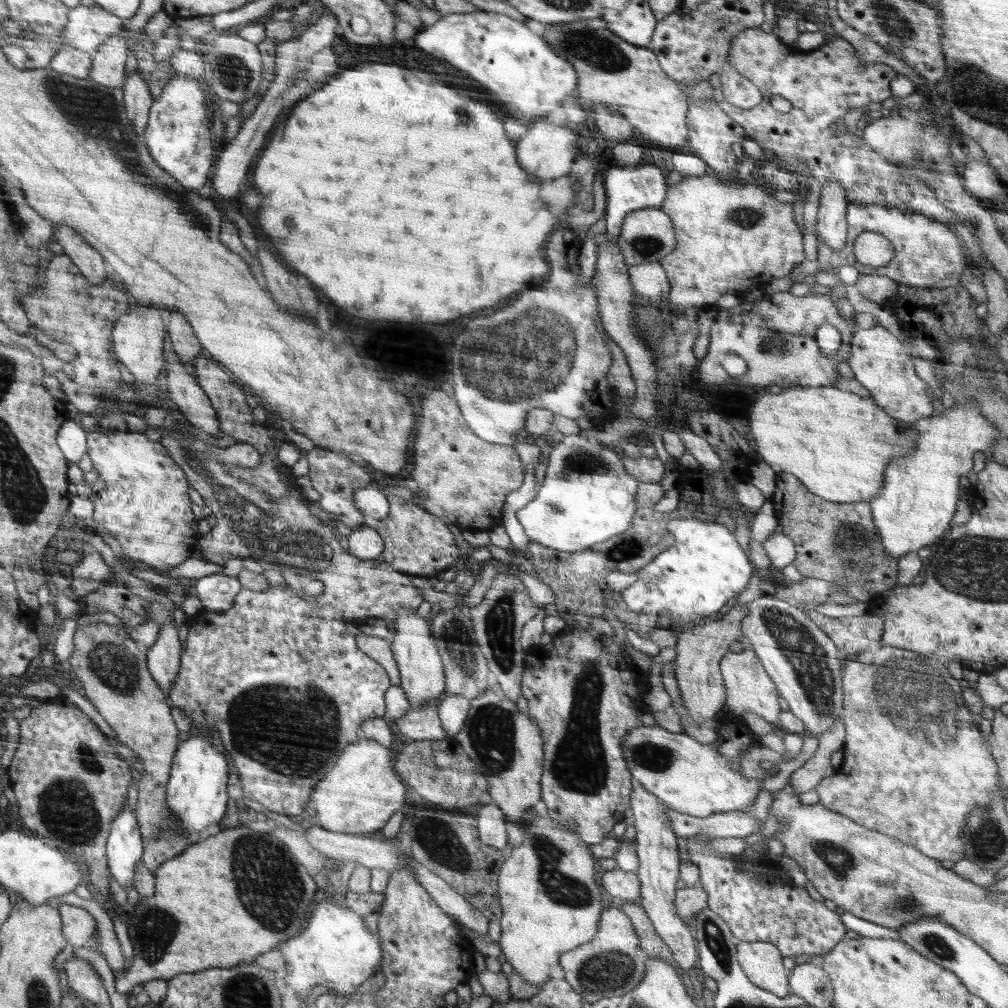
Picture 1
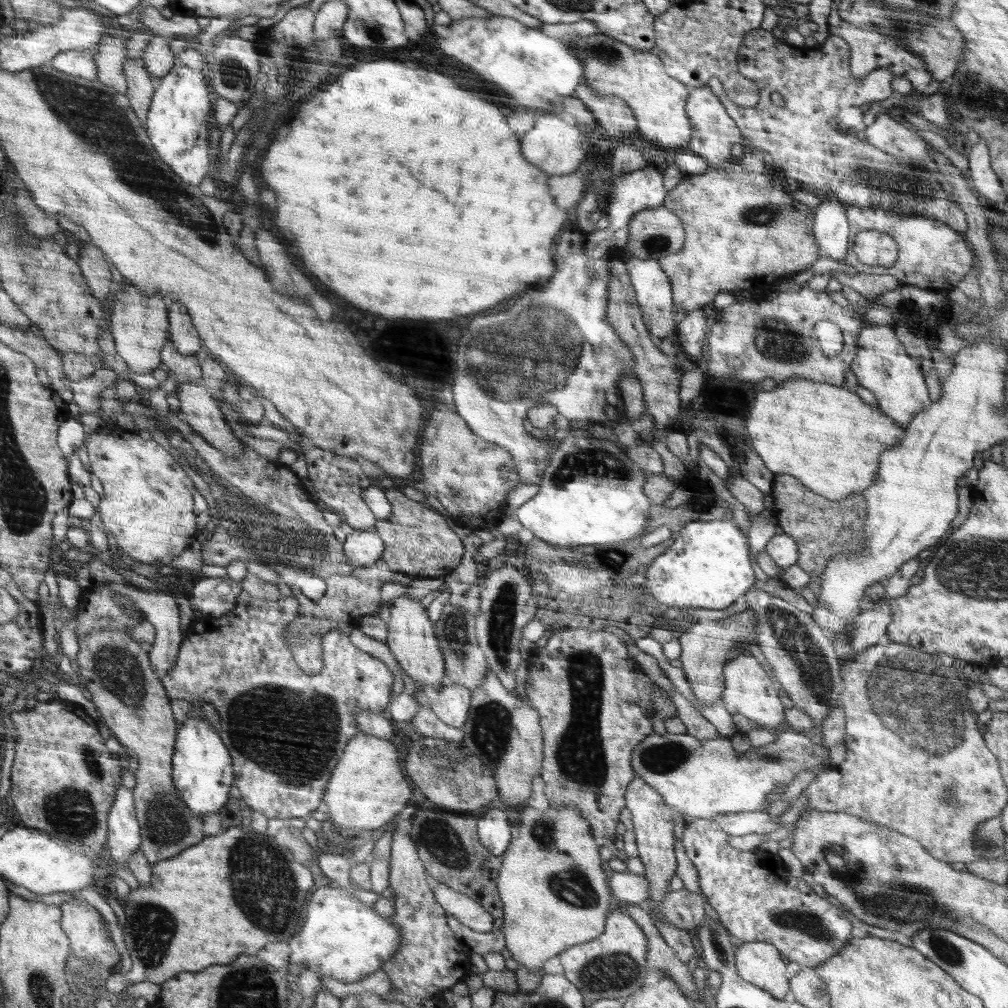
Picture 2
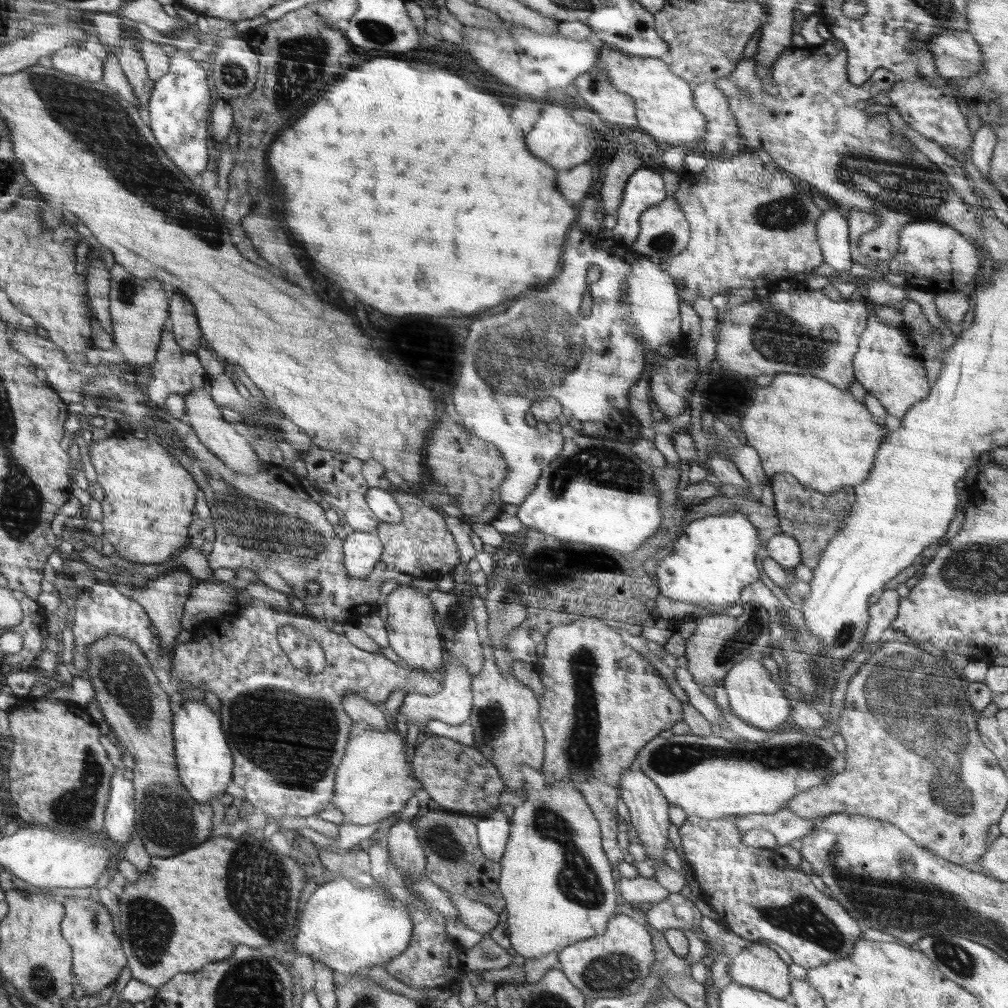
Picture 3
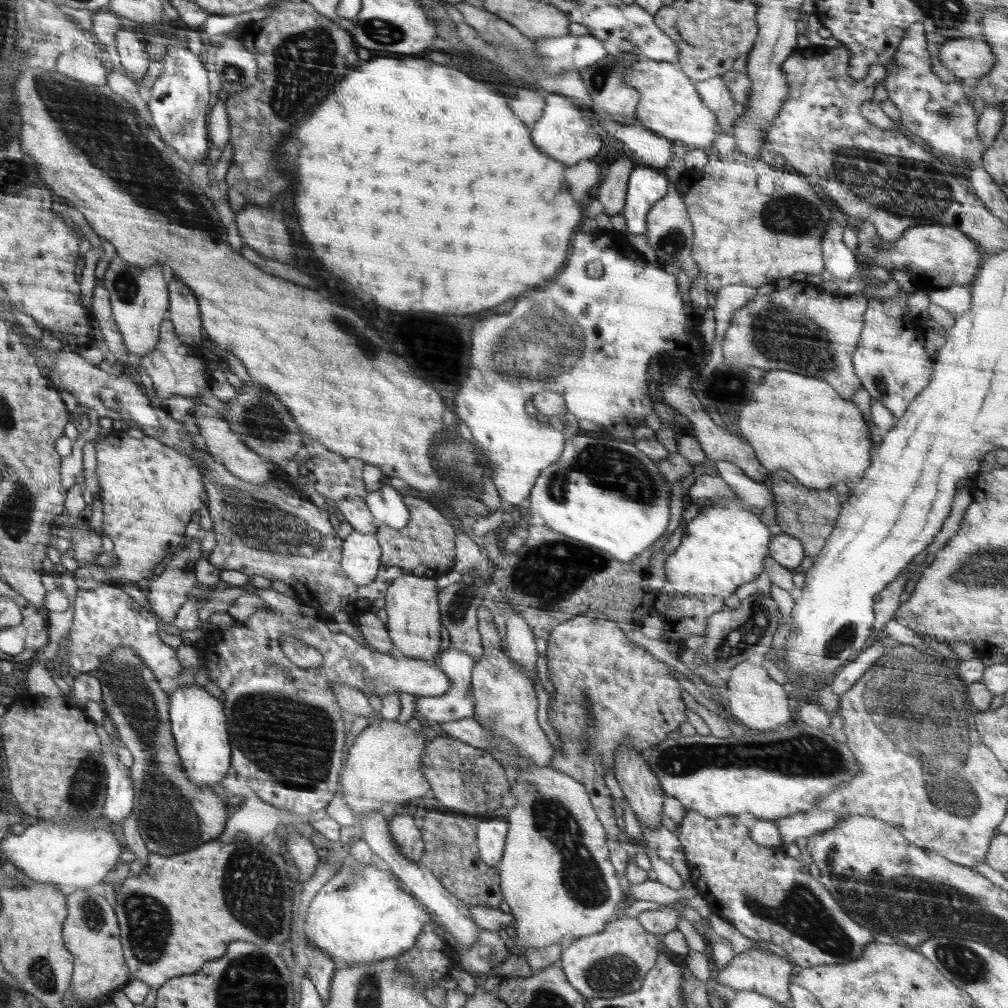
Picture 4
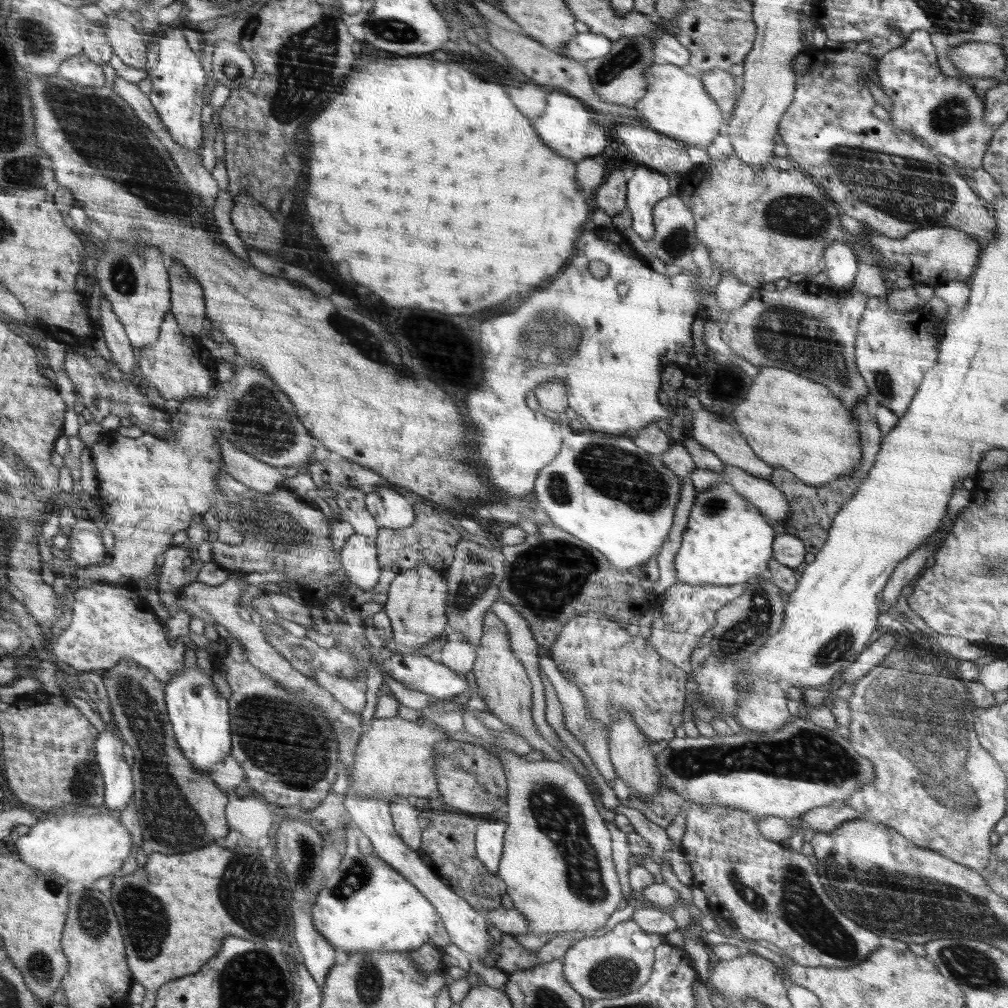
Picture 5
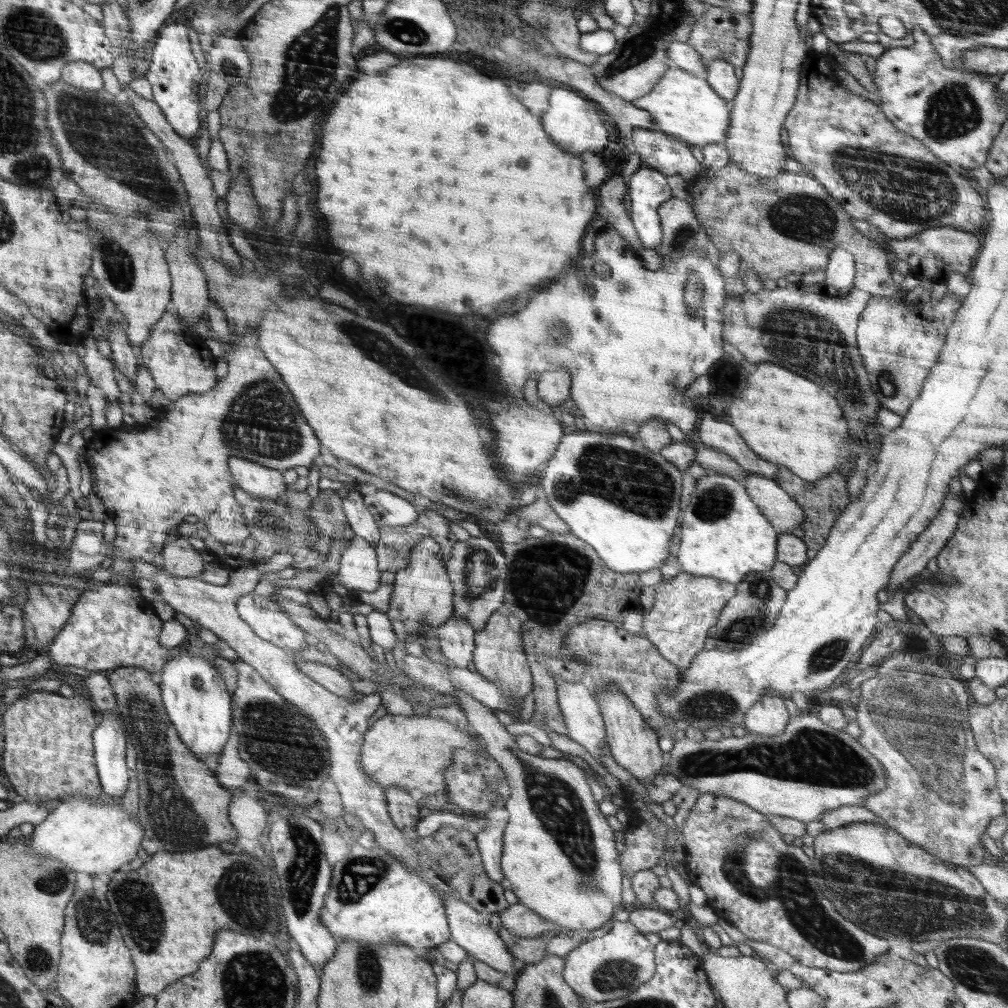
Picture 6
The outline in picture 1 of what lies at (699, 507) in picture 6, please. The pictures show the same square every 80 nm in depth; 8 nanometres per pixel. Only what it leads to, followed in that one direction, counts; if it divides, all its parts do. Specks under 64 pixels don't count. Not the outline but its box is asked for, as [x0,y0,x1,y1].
[622,516,755,629]

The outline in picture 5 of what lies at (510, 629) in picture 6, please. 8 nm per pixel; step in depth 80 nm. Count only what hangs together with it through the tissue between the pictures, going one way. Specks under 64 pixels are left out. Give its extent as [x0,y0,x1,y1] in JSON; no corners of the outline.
[472,611,564,760]

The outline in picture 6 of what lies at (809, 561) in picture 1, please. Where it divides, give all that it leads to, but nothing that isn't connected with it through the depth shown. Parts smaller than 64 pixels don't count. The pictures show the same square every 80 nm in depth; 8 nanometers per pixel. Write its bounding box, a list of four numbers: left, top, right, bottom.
[772,466,850,551]

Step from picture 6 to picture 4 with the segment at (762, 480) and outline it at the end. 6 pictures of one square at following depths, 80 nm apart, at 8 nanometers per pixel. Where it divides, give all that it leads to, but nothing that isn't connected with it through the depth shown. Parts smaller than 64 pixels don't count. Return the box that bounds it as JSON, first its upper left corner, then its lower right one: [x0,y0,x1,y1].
[715,460,775,509]

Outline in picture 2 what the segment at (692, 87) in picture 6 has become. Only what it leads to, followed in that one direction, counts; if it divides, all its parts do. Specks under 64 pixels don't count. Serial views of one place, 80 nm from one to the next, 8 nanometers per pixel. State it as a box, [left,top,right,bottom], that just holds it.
[570,32,694,149]

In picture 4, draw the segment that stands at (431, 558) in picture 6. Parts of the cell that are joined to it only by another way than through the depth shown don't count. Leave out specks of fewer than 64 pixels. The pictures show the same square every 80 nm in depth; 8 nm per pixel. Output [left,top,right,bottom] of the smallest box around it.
[385,573,443,662]

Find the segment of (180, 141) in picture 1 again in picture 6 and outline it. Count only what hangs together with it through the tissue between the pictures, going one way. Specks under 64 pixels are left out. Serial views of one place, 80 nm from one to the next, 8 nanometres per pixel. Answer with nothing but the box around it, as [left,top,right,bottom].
[144,23,202,141]

